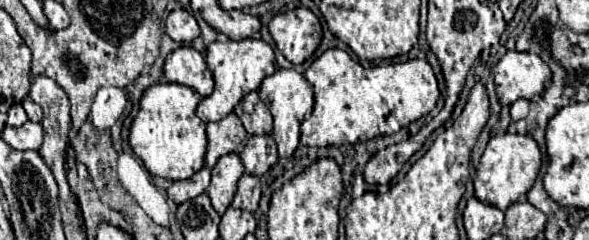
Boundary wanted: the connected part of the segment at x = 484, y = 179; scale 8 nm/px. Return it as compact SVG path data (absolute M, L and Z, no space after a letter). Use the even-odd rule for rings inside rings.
M511 132L493 136L477 166L475 196L485 204L493 204L499 210L507 210L513 202L519 200L519 196L529 192L539 170L541 170L541 150L533 140L533 136Z

